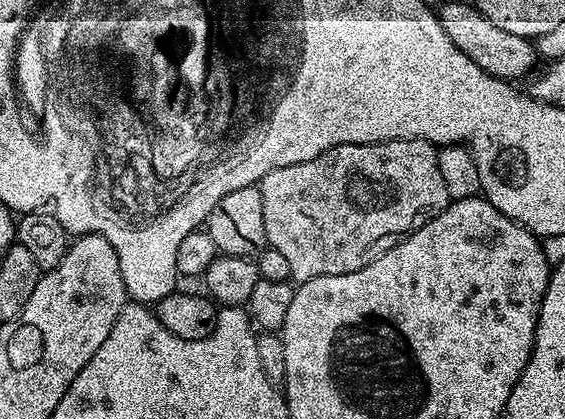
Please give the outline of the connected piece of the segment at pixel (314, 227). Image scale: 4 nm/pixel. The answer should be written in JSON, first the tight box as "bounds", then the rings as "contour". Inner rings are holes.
{"bounds":[257,140,450,282],"contour":[[[385,140],[379,144],[345,144],[336,146],[308,162],[284,166],[280,170],[272,170],[272,174],[264,174],[261,184],[257,187],[260,190],[260,198],[264,206],[264,230],[267,245],[280,250],[280,254],[284,254],[291,277],[298,282],[355,272],[376,262],[376,258],[380,258],[380,254],[392,250],[392,246],[396,246],[405,236],[411,236],[416,230],[420,230],[420,226],[424,226],[429,220],[436,218],[436,214],[443,212],[450,204],[448,186],[444,186],[444,174],[440,174],[438,154],[439,149],[426,140]]]}

